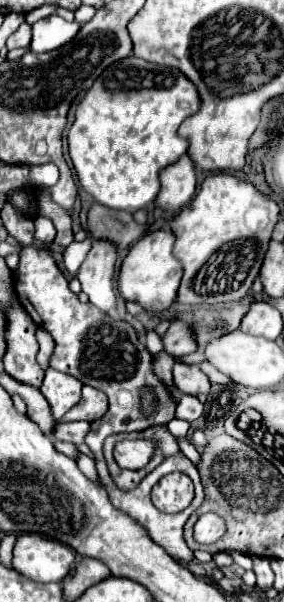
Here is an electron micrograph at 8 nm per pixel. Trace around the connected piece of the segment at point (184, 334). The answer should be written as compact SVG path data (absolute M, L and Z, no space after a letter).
M174 319L166 331L166 335L162 337L164 343L164 351L170 355L188 355L194 353L196 347L196 339L192 339L192 327L188 327L188 323L180 323L180 319Z

